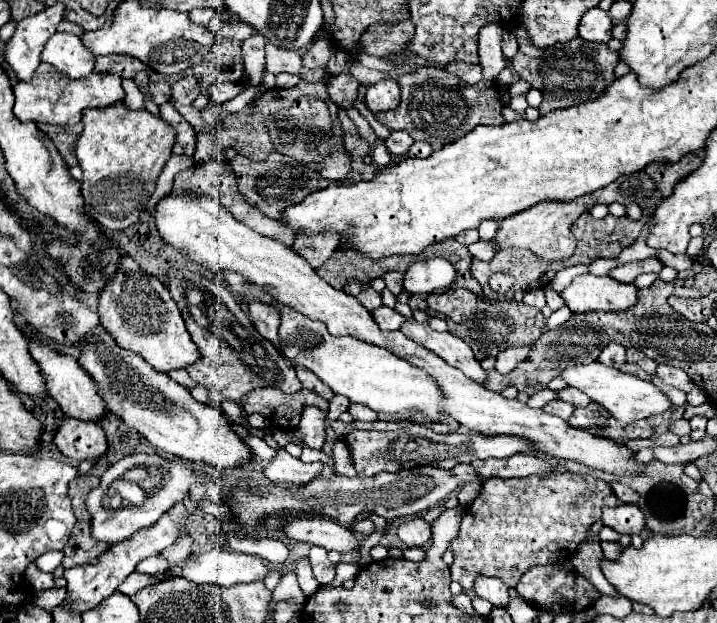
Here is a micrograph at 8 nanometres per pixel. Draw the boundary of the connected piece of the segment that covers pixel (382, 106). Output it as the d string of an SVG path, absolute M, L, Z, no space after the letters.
M380 80L372 86L368 86L366 92L366 106L372 112L382 112L382 110L392 110L400 104L400 86L396 80Z

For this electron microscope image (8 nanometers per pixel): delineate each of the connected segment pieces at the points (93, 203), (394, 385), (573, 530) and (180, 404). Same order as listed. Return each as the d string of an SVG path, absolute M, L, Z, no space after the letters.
M124 102L110 104L108 108L90 108L84 110L82 118L84 130L76 144L76 156L80 168L84 170L82 196L86 200L86 212L106 230L126 230L132 226L140 212L146 208L164 164L172 156L172 146L176 142L176 130L170 124L164 124L160 116L150 114L146 108L132 110Z
M244 282L242 296L246 300L260 300L266 306L278 308L280 312L280 346L284 358L288 358L294 366L304 366L312 370L326 386L336 394L344 394L350 402L366 404L374 412L380 414L404 414L406 410L418 410L426 420L440 420L444 416L442 410L442 392L436 386L436 380L428 376L422 368L408 364L408 360L398 358L386 348L354 340L352 336L332 336L324 324L318 320L308 320L308 316L296 312L280 304L268 288L260 288L258 284Z
M564 472L560 476L548 474L548 476L528 476L528 478L512 478L512 480L490 478L482 484L482 492L478 494L478 498L464 510L460 532L450 544L454 552L454 562L450 566L452 580L460 582L464 590L472 590L474 578L480 572L486 576L498 576L510 588L514 588L520 576L528 568L536 564L570 560L578 544L586 538L586 530L590 528L590 524L600 520L602 506L616 506L616 504L618 500L612 488L606 482L596 480L592 476L578 476Z
M102 324L80 340L78 352L82 368L98 384L100 398L106 402L108 410L120 416L130 428L138 430L154 448L186 460L208 462L220 470L236 468L250 460L250 448L232 432L230 422L220 410L196 402L188 388L174 382L168 374L156 372L134 352L120 348Z

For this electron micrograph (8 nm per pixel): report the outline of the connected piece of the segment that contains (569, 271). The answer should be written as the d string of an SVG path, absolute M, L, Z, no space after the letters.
M586 264L568 266L568 268L560 270L560 272L556 272L554 280L550 282L550 288L552 288L552 290L556 290L556 292L560 292L564 286L568 286L568 284L574 280L574 276L578 276L578 274L584 274L584 272L588 272L588 266L586 266Z

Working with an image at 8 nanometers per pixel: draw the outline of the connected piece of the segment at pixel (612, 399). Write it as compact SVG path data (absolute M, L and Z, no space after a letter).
M598 360L596 362L590 362L590 364L568 366L566 370L560 372L560 378L568 386L574 386L574 388L582 390L594 402L602 404L622 424L632 424L634 420L648 418L652 414L660 414L660 412L664 412L664 410L670 408L670 400L652 382L646 382L646 380L642 380L638 376L620 372L616 368L608 368L608 366L600 364Z

